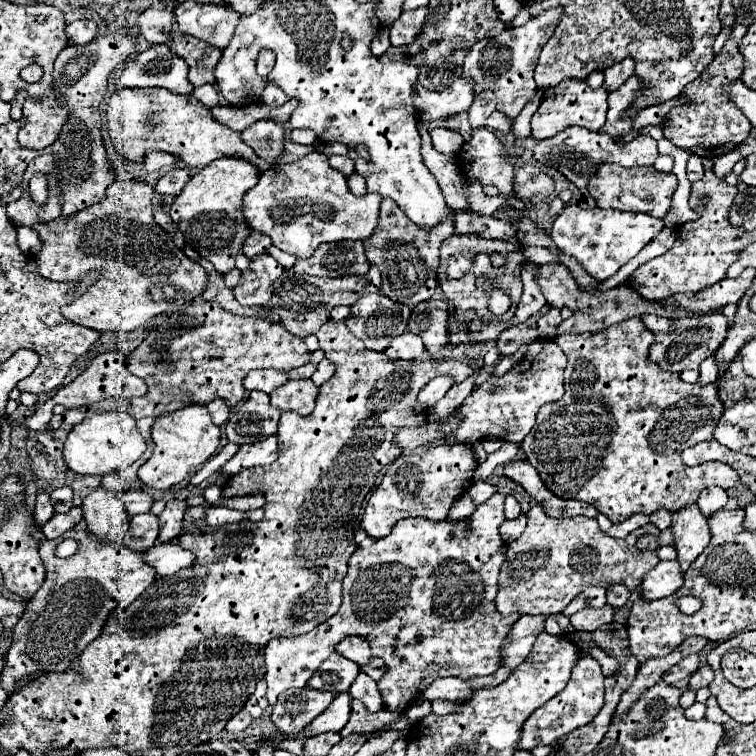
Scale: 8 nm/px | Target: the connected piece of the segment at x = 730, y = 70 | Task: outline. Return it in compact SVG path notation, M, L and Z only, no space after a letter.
M735 25L733 33L725 41L721 53L705 67L705 71L689 83L679 97L687 99L687 105L683 107L673 107L665 115L665 125L663 125L663 135L677 147L689 149L695 155L713 159L719 155L725 155L733 151L737 145L741 145L751 131L749 119L743 115L743 111L731 101L731 97L725 93L725 85L731 81L737 81L743 73L743 57L739 53L739 41L745 35L747 27L745 25Z

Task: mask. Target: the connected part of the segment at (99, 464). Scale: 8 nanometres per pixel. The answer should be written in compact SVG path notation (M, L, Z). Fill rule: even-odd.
M107 411L107 413L93 413L81 425L75 425L65 439L63 445L63 459L65 465L79 475L107 475L113 471L123 471L133 461L137 461L147 449L145 439L137 431L135 419L121 411Z

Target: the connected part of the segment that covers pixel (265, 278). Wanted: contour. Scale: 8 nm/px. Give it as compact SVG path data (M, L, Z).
M271 255L253 257L233 289L235 299L247 307L267 305L273 295L273 279L279 279L283 271L285 269Z

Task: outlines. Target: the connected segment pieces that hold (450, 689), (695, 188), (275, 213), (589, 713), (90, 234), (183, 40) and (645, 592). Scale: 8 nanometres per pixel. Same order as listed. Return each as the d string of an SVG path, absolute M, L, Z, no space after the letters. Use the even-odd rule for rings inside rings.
M501 667L497 673L493 673L489 677L479 677L479 679L475 677L475 679L469 679L469 681L461 681L461 679L455 679L455 677L435 679L425 689L423 697L427 701L433 701L433 699L465 699L477 689L487 689L487 687L495 687L497 683L503 683L511 673L513 673L513 669Z
M705 171L703 179L697 183L691 183L691 195L689 205L699 215L697 221L689 221L677 229L677 241L675 245L665 253L659 255L639 269L635 269L629 277L629 287L635 289L641 297L671 297L673 293L685 293L685 291L697 291L705 289L725 277L725 271L731 263L737 261L739 253L755 241L755 231L743 231L729 225L727 213L729 205L733 203L737 193L737 187L727 185L723 179L719 179L713 171ZM709 195L709 203L705 207L699 205L699 199Z
M313 151L299 161L273 165L269 171L265 171L259 183L253 189L249 189L249 193L245 193L243 197L243 217L251 229L257 229L269 235L275 247L303 259L313 255L319 243L333 243L343 239L363 241L365 237L369 237L369 233L373 233L379 219L379 203L381 203L381 197L377 193L355 197L347 187L347 179L329 167L327 155Z
M581 655L579 661L575 663L573 671L571 671L571 679L567 683L567 687L557 693L553 699L549 699L545 705L541 705L539 709L535 709L535 713L529 715L529 719L523 725L521 731L521 741L519 747L521 749L533 749L537 745L553 745L553 741L577 727L589 725L595 715L601 711L603 705L603 673L601 667L597 663L597 659L593 659L591 655Z
M115 181L107 189L105 201L65 219L59 217L31 227L41 239L35 261L45 279L79 281L81 275L93 269L105 271L87 293L71 305L61 307L65 319L95 331L129 333L155 315L179 313L207 289L209 273L177 249L169 233L153 221L153 195L155 187L151 185Z
M189 35L175 37L169 43L169 47L173 53L177 53L179 57L183 57L187 61L189 81L195 87L205 85L205 83L215 83L215 67L223 55L221 49L207 45L205 41L199 41L199 39L189 37Z
M659 561L649 573L643 575L641 597L645 601L663 599L673 595L683 585L683 573L677 561Z

